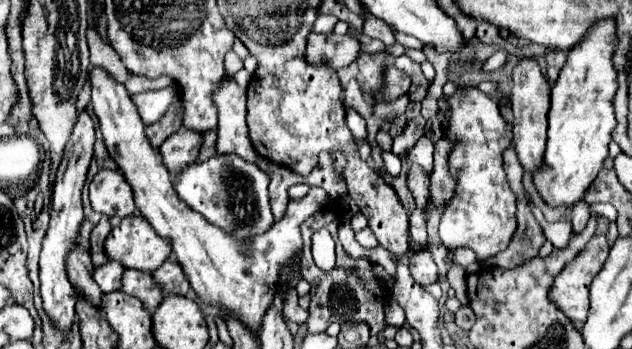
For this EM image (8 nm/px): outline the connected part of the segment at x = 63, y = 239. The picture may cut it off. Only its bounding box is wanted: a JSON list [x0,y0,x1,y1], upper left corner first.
[40,110,94,330]

